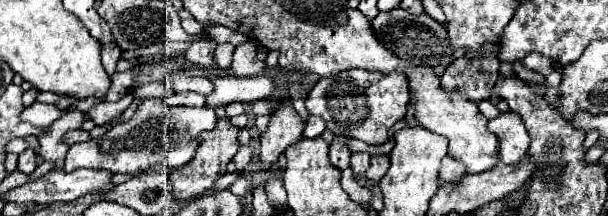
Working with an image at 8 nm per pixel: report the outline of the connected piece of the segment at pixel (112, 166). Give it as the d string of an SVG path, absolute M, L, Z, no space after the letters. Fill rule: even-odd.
M145 99L139 103L135 115L129 121L115 125L99 139L75 143L65 157L65 169L75 171L85 167L107 169L111 173L139 173L157 167L157 171L165 171L167 153L171 149L189 149L185 161L189 163L201 145L201 133L205 129L215 129L215 123L217 115L209 107L169 107L161 99Z

